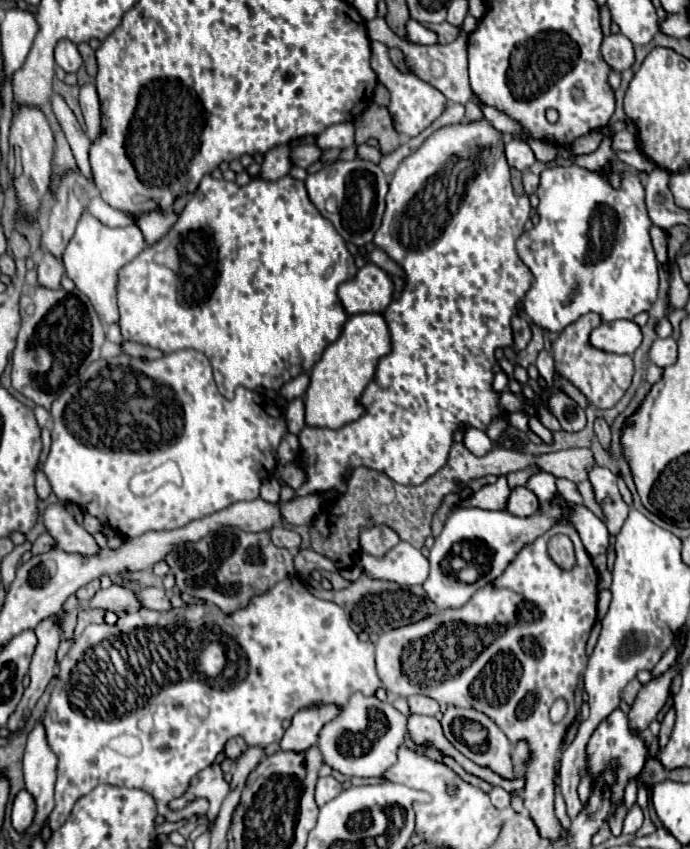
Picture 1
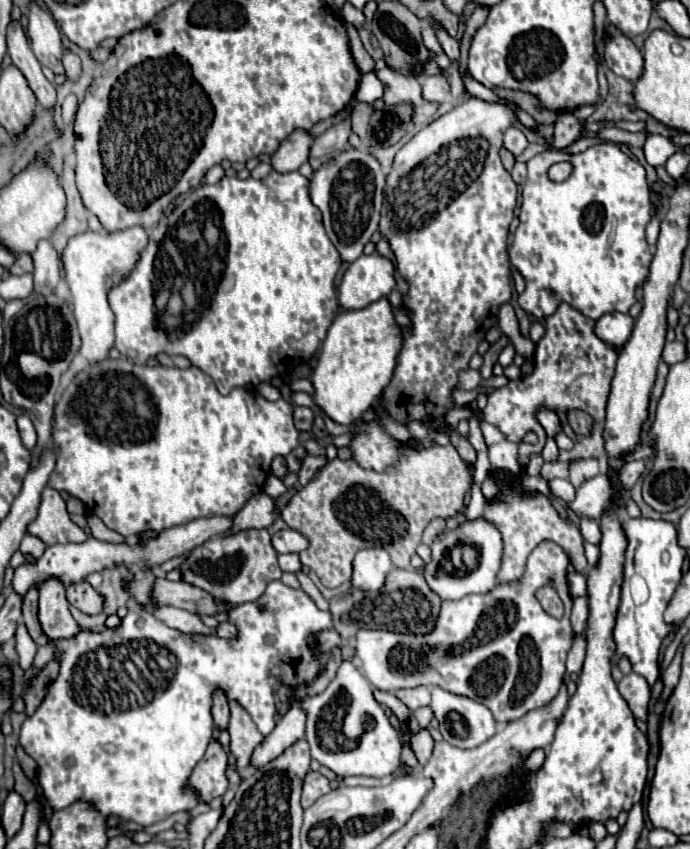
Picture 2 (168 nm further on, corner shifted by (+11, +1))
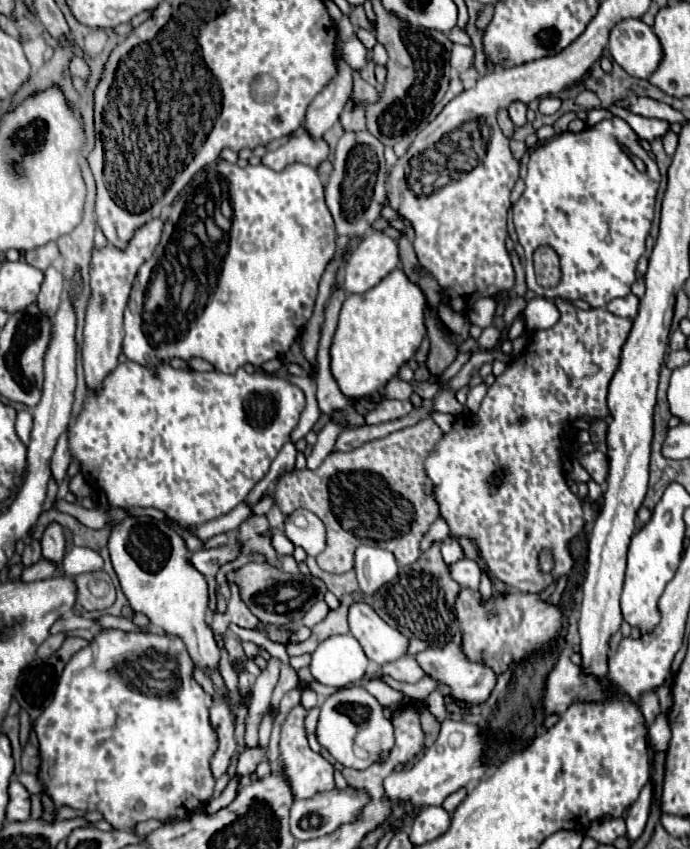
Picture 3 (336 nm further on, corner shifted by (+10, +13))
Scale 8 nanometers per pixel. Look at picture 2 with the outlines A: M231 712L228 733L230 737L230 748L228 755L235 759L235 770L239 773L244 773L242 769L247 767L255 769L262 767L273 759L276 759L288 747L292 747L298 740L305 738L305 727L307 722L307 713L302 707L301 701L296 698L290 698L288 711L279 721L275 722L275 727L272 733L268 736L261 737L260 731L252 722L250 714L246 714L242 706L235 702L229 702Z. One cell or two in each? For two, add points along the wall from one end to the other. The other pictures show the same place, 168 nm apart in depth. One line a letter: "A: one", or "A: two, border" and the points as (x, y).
A: two, border (261, 737), (251, 752), (251, 766)

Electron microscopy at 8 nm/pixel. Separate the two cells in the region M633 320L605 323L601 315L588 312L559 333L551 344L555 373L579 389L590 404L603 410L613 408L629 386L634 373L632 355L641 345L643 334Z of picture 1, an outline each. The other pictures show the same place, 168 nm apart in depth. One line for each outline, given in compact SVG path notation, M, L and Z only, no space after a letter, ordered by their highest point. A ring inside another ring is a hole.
M588 312L559 333L551 344L555 360L555 373L579 389L590 404L603 410L613 408L629 386L634 373L634 362L629 355L619 355L599 350L590 344L590 333L604 322L601 315Z
M633 320L604 321L590 333L590 344L605 352L632 357L643 340L641 333L641 327Z

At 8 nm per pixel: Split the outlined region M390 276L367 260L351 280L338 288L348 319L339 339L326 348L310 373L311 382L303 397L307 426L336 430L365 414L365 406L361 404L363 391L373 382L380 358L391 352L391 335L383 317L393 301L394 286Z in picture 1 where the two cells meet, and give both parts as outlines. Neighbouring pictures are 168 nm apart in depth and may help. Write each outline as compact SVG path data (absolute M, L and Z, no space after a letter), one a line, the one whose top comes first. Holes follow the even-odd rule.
M367 260L367 263L355 273L351 280L341 284L340 288L338 288L338 296L348 316L361 313L385 312L385 309L393 301L394 286L390 276L383 268L379 268L379 266Z
M383 313L348 316L341 336L326 348L310 373L311 382L303 397L306 425L336 430L363 416L366 411L361 404L363 391L373 382L380 358L389 352L391 335Z

